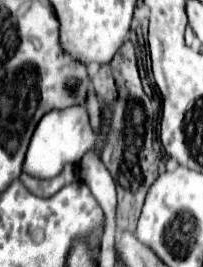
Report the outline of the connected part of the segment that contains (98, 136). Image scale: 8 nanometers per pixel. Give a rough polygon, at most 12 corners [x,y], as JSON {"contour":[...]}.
{"contour":[[85,106],[47,112],[23,172],[47,180],[91,150],[101,156],[113,112],[99,132]]}

